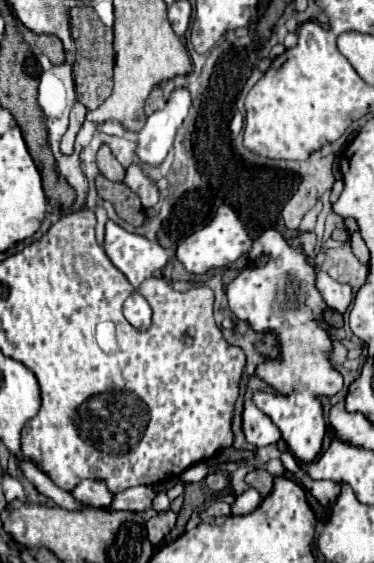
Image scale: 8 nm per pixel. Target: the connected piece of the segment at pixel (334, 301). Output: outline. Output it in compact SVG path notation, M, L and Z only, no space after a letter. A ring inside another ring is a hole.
M317 270L317 288L329 308L333 308L341 314L349 308L349 304L351 304L351 286L349 284L339 284L339 282L331 280L323 270Z

